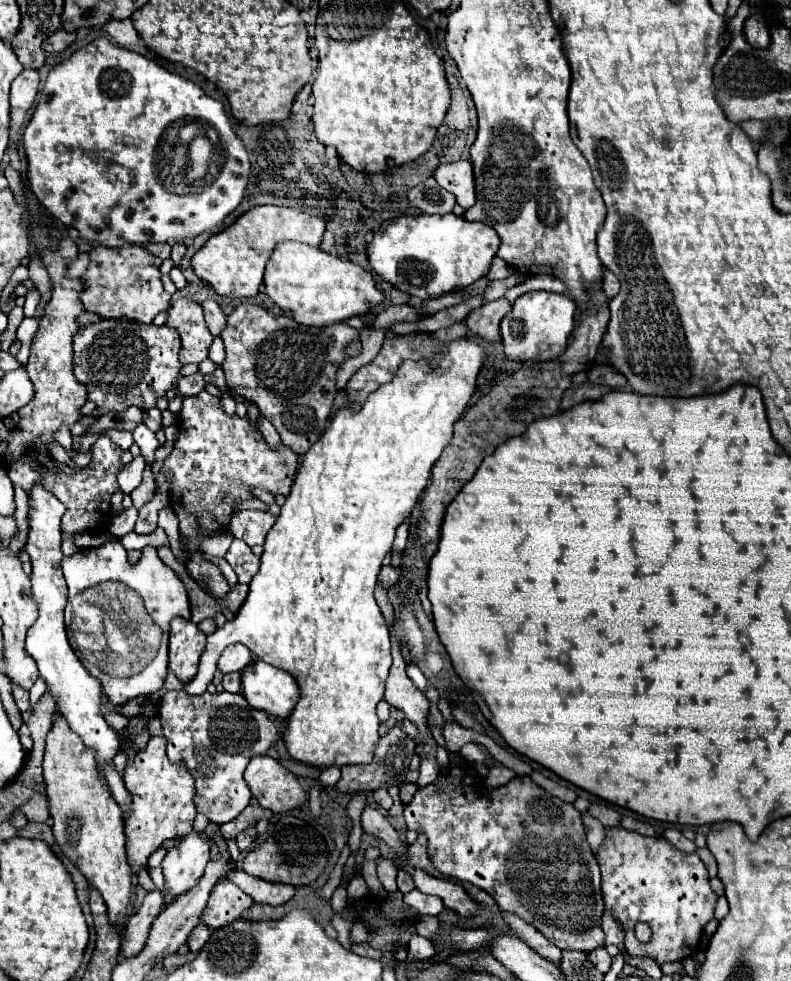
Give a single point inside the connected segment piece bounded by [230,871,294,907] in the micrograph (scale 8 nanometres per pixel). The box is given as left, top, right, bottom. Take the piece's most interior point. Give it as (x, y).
(266, 893)

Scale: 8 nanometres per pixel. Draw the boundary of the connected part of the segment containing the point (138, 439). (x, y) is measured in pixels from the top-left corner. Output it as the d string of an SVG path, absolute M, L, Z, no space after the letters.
M140 423L140 425L132 431L132 435L134 435L134 443L136 443L136 445L140 447L140 451L142 451L142 457L146 459L146 465L150 467L150 465L154 463L154 453L156 453L156 449L160 447L154 431L150 431L144 423Z

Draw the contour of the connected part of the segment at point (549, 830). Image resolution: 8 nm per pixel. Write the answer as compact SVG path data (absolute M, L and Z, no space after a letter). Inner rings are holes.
M462 761L450 765L434 783L418 789L414 799L404 807L404 819L408 829L428 837L428 857L442 875L484 889L494 897L502 911L524 919L558 949L588 953L604 943L604 931L600 927L604 913L600 869L586 843L580 811L576 811L572 803L546 793L528 775L518 775L506 785L490 789L488 795L488 789L482 785L482 777L472 763Z

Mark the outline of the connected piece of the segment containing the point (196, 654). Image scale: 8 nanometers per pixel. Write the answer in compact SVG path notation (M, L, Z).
M182 617L170 623L170 669L174 675L188 683L198 671L198 659L206 647L206 635L198 631L196 623Z

